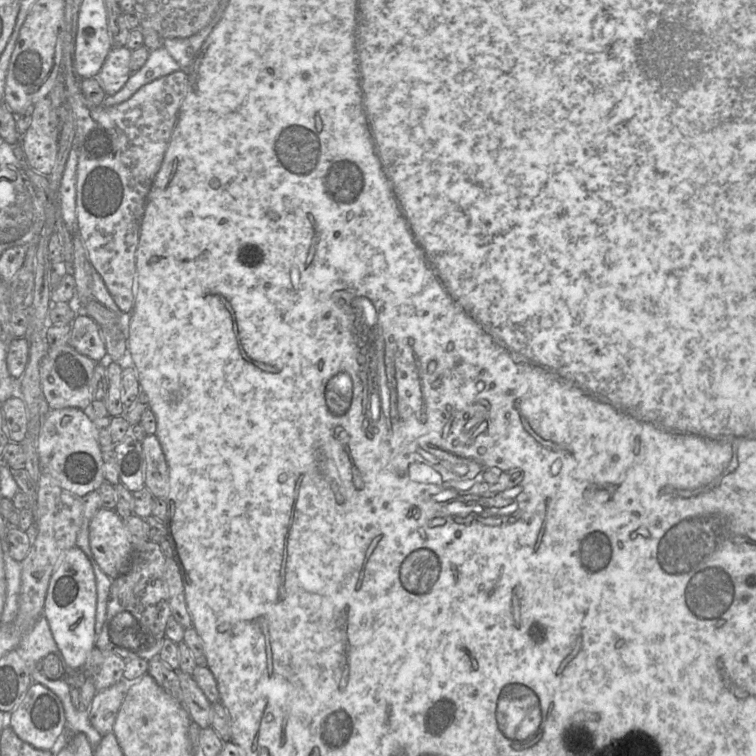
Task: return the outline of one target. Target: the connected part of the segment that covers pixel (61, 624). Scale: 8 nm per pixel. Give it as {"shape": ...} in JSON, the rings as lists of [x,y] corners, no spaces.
{"shape":[[[77,546],[67,550],[53,571],[43,609],[53,638],[67,667],[82,669],[95,647],[96,579],[86,554]]]}

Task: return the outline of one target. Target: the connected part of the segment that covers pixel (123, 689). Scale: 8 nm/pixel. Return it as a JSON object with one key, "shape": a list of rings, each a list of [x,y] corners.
{"shape":[[[122,680],[96,692],[88,709],[89,721],[102,736],[113,732],[114,723],[128,690],[129,683]]]}

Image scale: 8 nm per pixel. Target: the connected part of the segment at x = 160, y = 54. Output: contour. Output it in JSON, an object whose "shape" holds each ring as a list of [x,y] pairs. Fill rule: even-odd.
{"shape":[[[161,47],[149,51],[149,57],[144,66],[137,72],[131,73],[126,84],[116,94],[106,96],[101,106],[112,107],[121,104],[132,97],[141,87],[178,70],[183,69],[166,48]]]}

